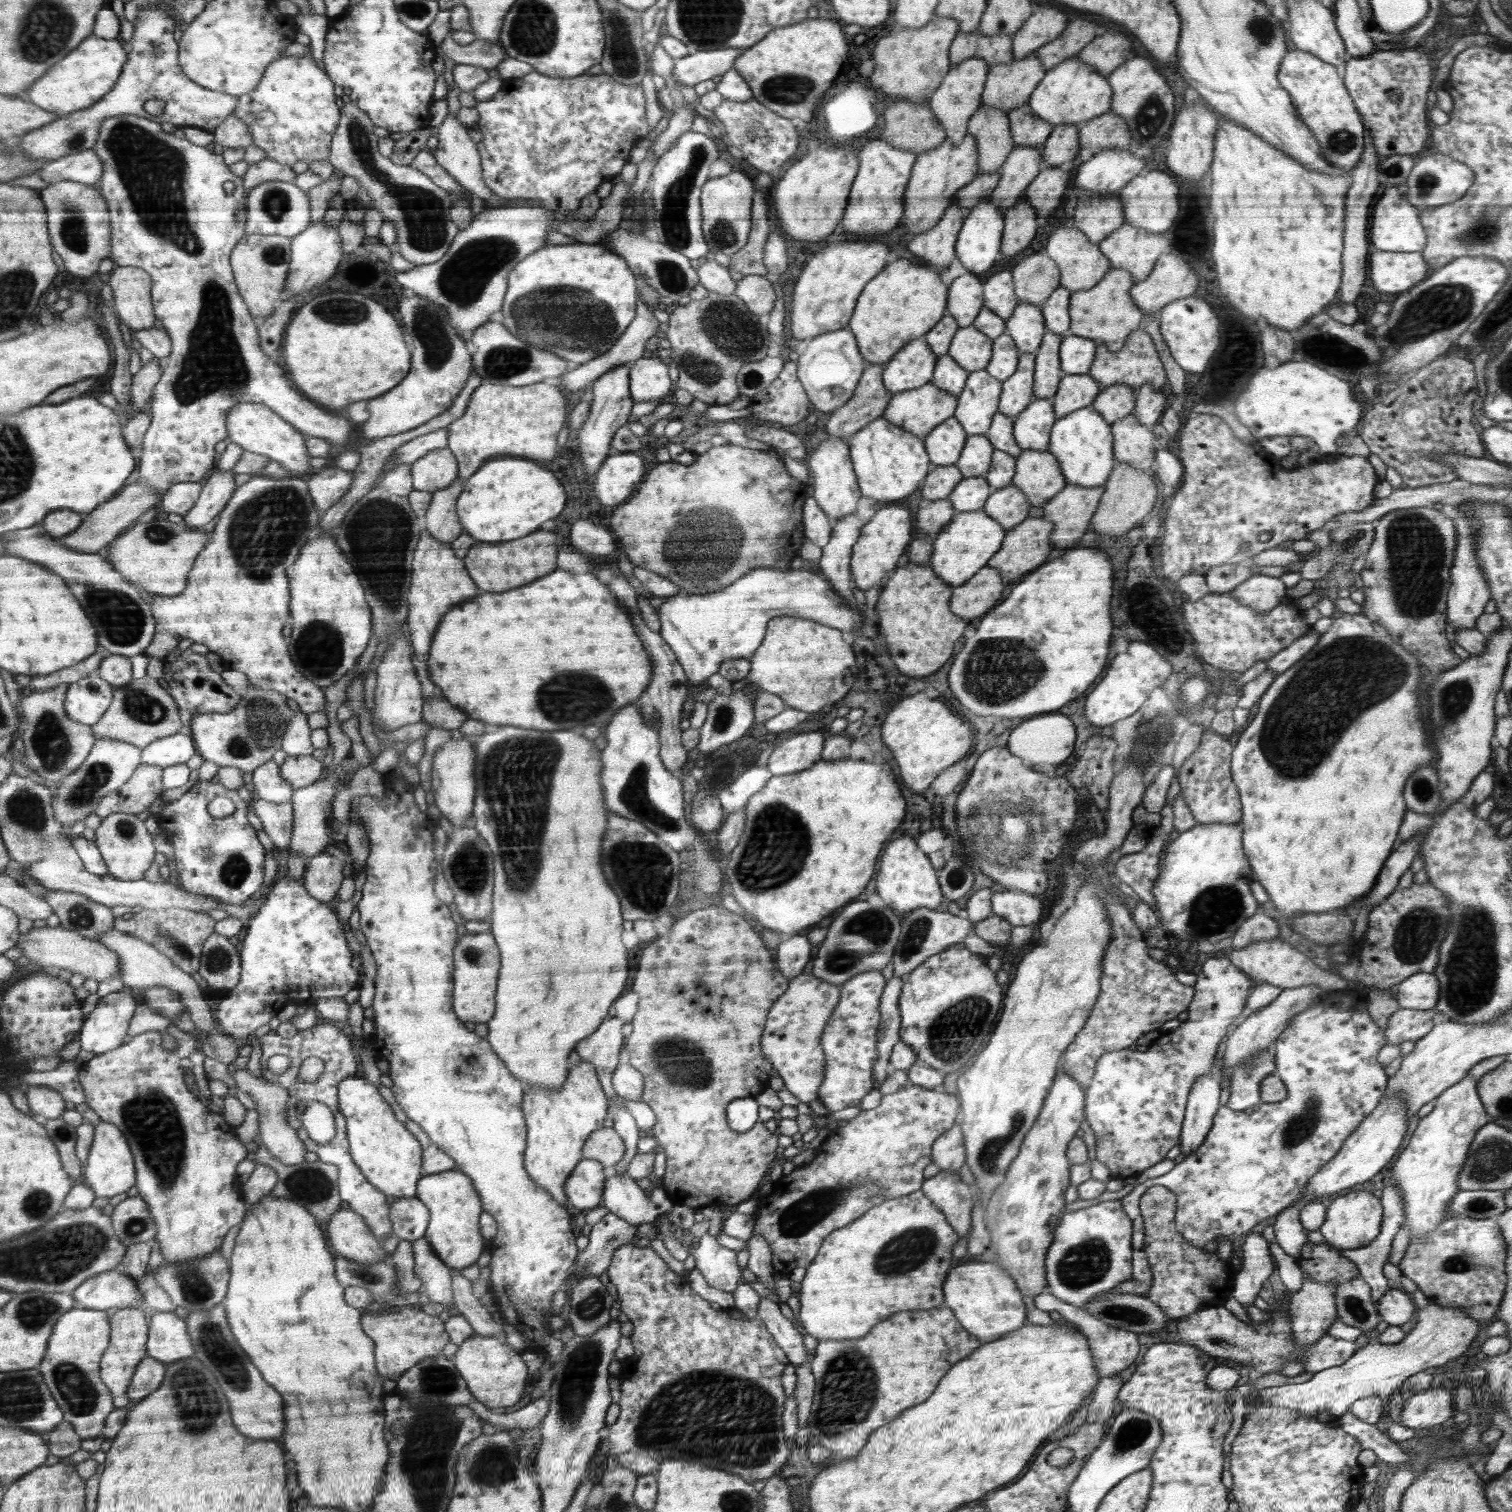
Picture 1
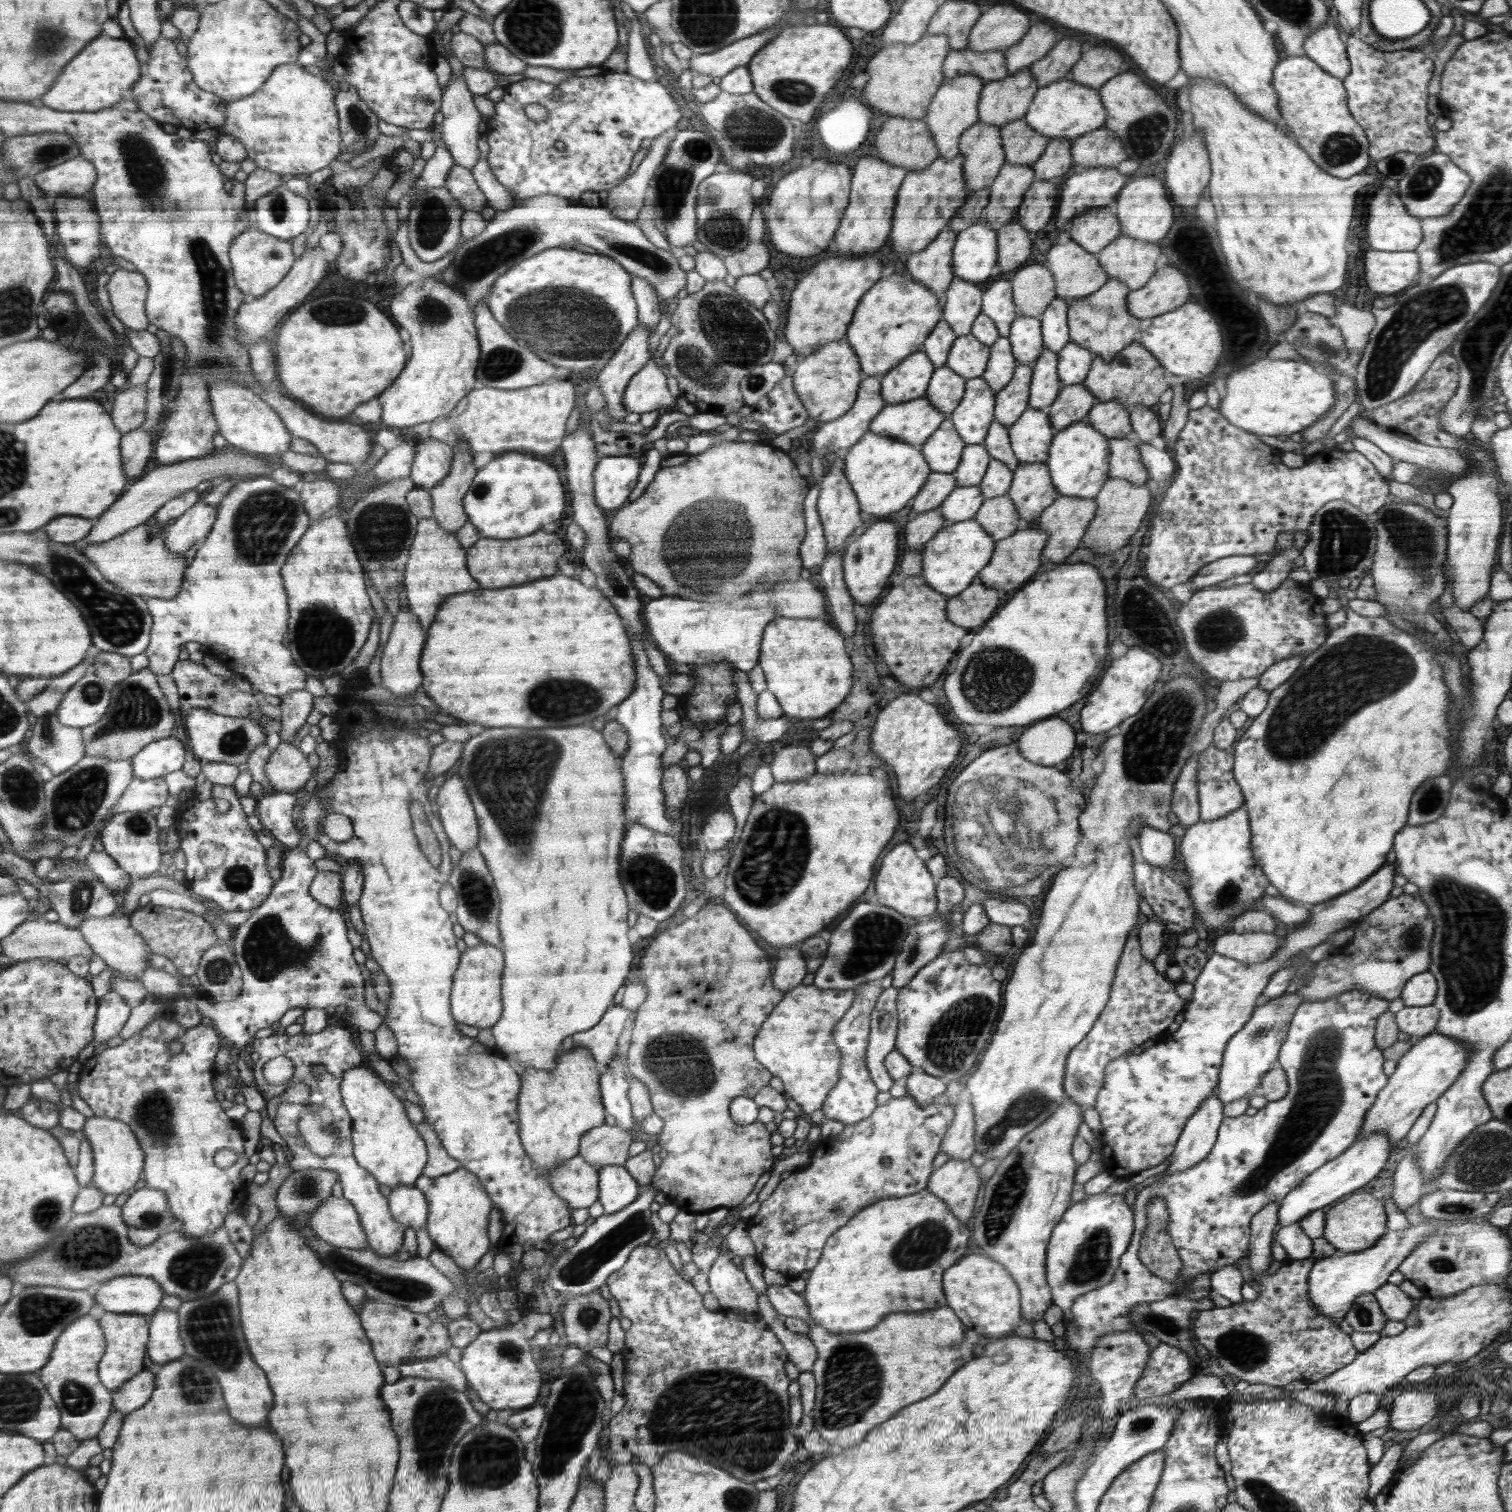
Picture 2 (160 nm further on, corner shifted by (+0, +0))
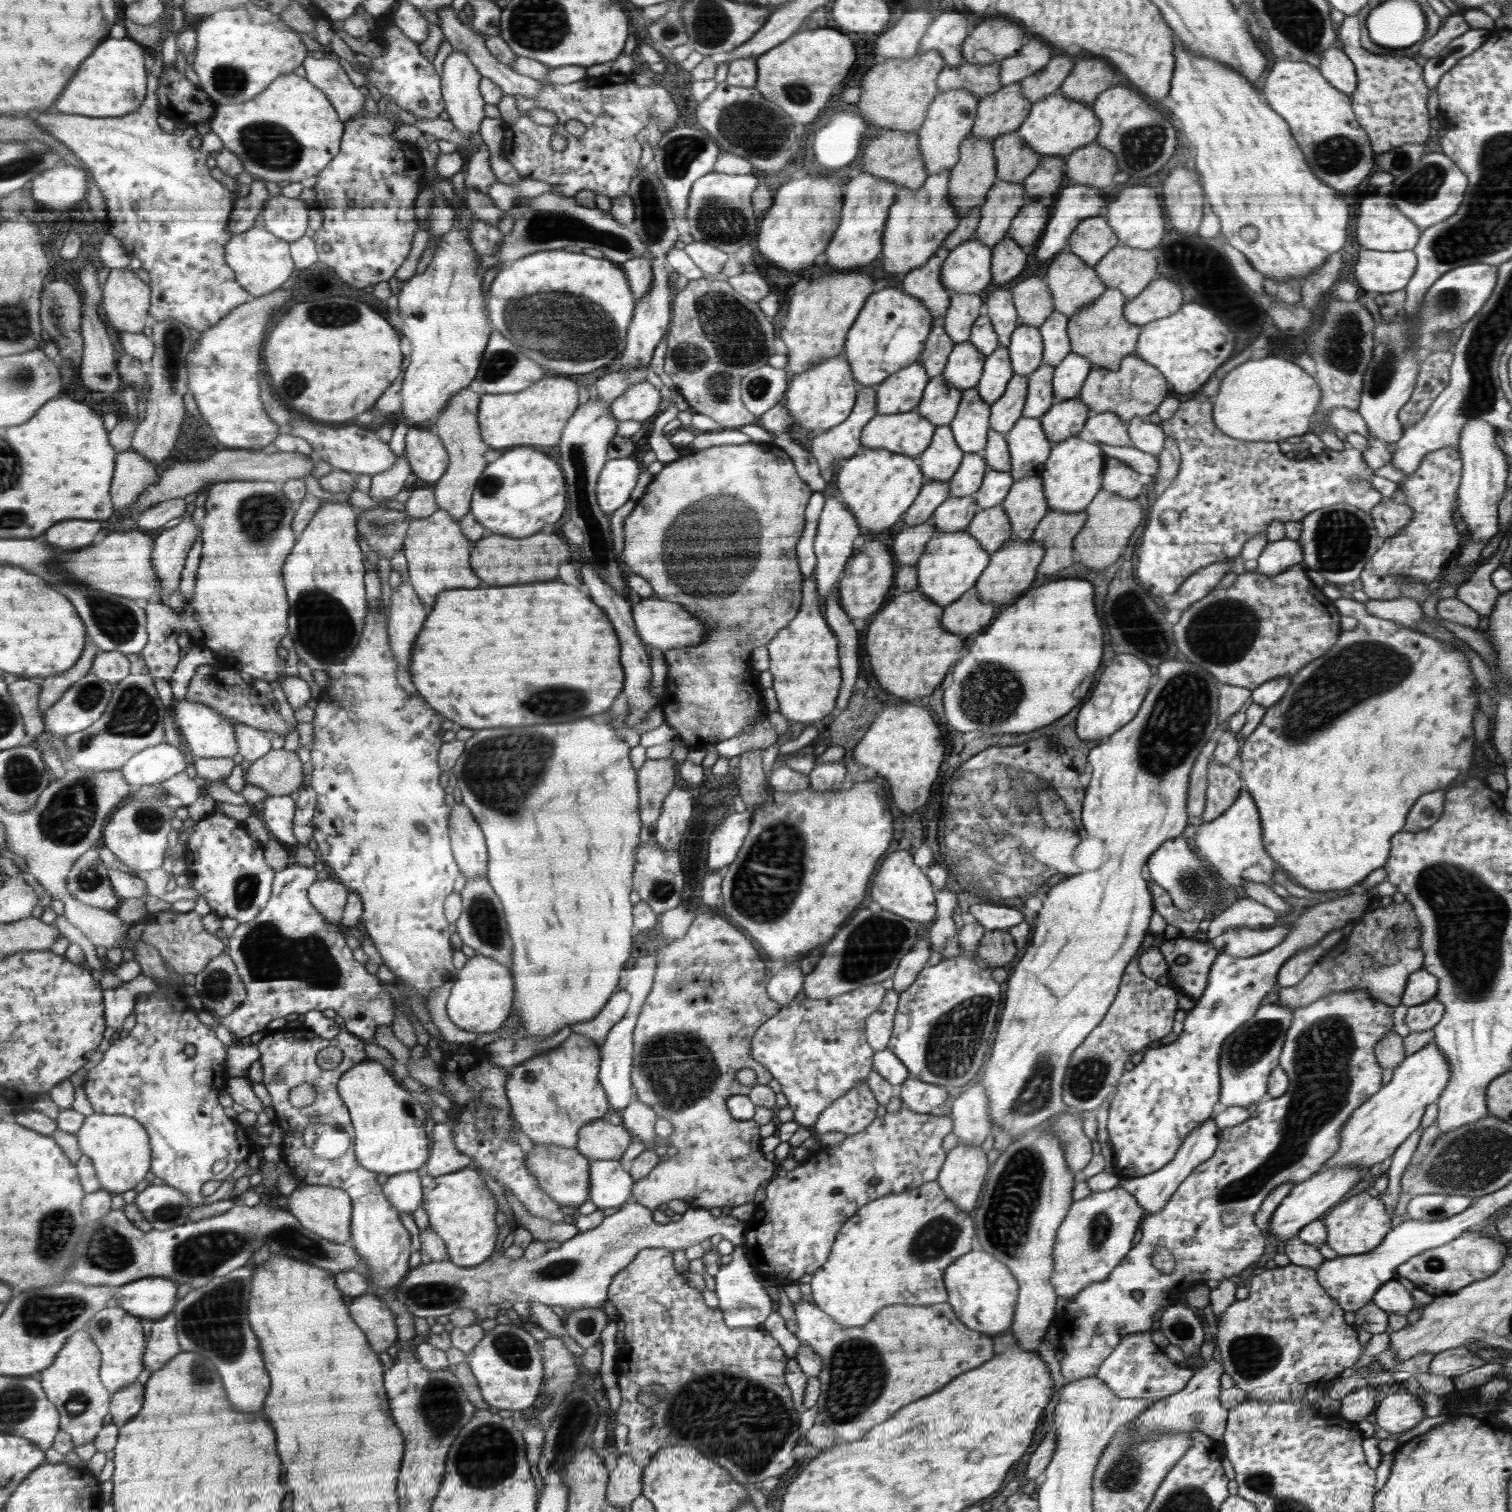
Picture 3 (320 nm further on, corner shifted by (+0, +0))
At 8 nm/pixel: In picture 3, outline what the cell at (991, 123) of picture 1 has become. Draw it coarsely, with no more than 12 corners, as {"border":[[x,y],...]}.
{"border":[[968,135],[950,171],[964,218],[997,182],[992,141]]}

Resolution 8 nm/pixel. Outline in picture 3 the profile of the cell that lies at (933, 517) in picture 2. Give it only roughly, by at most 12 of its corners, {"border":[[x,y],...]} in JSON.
{"border":[[931,521],[905,527],[891,547],[899,566],[915,566],[937,530]]}

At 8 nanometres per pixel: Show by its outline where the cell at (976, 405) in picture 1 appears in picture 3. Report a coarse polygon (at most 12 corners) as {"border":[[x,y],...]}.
{"border":[[977,387],[965,390],[949,425],[965,452],[988,442],[992,406]]}

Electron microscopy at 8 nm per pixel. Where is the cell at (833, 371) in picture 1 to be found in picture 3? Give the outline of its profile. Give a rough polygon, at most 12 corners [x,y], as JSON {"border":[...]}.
{"border":[[836,356],[794,376],[795,429],[828,431],[856,406],[854,372]]}

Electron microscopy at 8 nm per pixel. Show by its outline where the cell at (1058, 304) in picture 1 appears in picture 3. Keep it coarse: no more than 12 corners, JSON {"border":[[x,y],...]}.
{"border":[[1058,312],[1042,324],[1045,363],[1058,366],[1071,352],[1069,318]]}

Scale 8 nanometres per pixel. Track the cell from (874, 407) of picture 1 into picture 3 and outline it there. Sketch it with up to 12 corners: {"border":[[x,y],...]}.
{"border":[[864,387],[845,423],[810,446],[821,476],[858,454],[877,415],[877,387]]}

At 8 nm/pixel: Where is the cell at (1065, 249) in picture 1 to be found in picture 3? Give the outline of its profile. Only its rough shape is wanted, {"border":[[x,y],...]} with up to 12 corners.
{"border":[[1074,252],[1057,254],[1044,280],[1068,318],[1107,289]]}

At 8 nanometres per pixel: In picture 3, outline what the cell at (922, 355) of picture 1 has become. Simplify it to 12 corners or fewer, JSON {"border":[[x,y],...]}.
{"border":[[916,362],[877,385],[877,414],[910,412],[930,376]]}

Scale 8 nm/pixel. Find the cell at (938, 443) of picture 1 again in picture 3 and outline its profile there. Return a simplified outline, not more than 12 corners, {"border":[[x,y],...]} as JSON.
{"border":[[937,426],[918,456],[927,481],[949,481],[964,449]]}

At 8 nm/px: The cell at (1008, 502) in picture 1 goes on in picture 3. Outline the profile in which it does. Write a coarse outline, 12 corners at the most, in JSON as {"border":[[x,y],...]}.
{"border":[[1002,505],[977,512],[966,530],[992,556],[1012,538]]}

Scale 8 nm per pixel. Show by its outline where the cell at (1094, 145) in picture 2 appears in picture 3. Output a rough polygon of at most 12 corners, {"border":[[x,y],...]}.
{"border":[[1096,139],[1064,162],[1070,184],[1106,191],[1116,157]]}

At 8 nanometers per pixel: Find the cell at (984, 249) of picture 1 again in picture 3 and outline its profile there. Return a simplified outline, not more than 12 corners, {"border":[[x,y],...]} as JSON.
{"border":[[973,237],[949,252],[942,282],[978,295],[990,284],[993,250]]}

